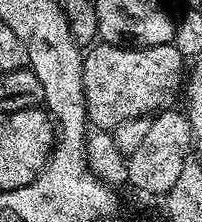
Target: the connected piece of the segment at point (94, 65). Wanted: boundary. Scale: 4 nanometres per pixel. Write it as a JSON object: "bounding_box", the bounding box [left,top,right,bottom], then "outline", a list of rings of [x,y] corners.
{"bounding_box":[82,44,184,131],"outline":[[[172,44],[141,48],[105,45],[95,45],[82,60],[86,116],[91,127],[113,131],[128,120],[167,109],[177,94],[179,97],[184,86],[184,59]]]}

